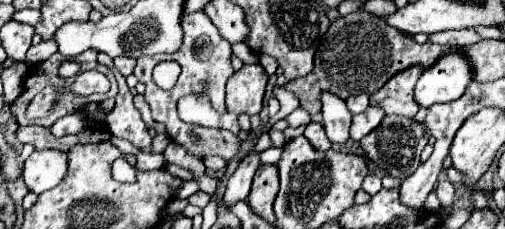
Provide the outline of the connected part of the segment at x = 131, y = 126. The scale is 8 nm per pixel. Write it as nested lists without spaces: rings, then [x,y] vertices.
[[[97,54],[97,62],[105,64],[109,70],[112,69],[119,85],[119,92],[115,96],[115,108],[105,120],[107,130],[117,138],[129,140],[135,148],[145,150],[151,144],[151,136],[145,128],[145,122],[143,122],[139,110],[133,106],[133,95],[129,92],[126,78],[123,78],[121,73],[113,68],[115,67],[113,60],[109,60],[107,54]]]

